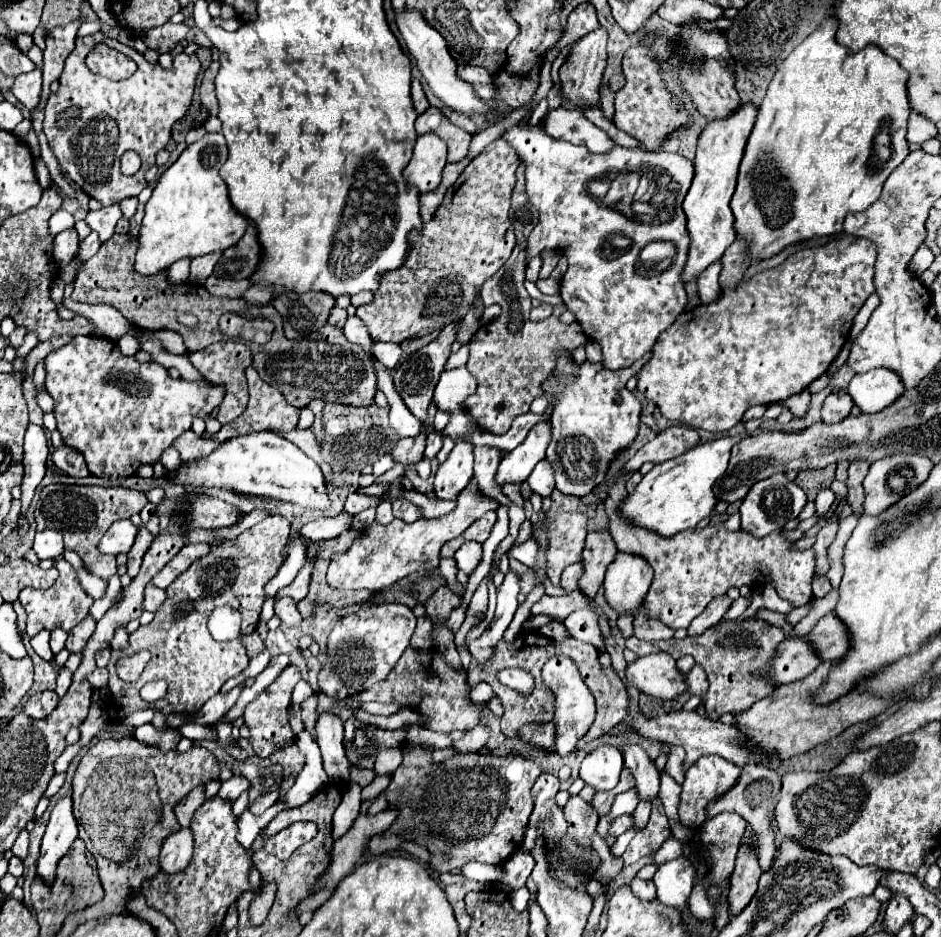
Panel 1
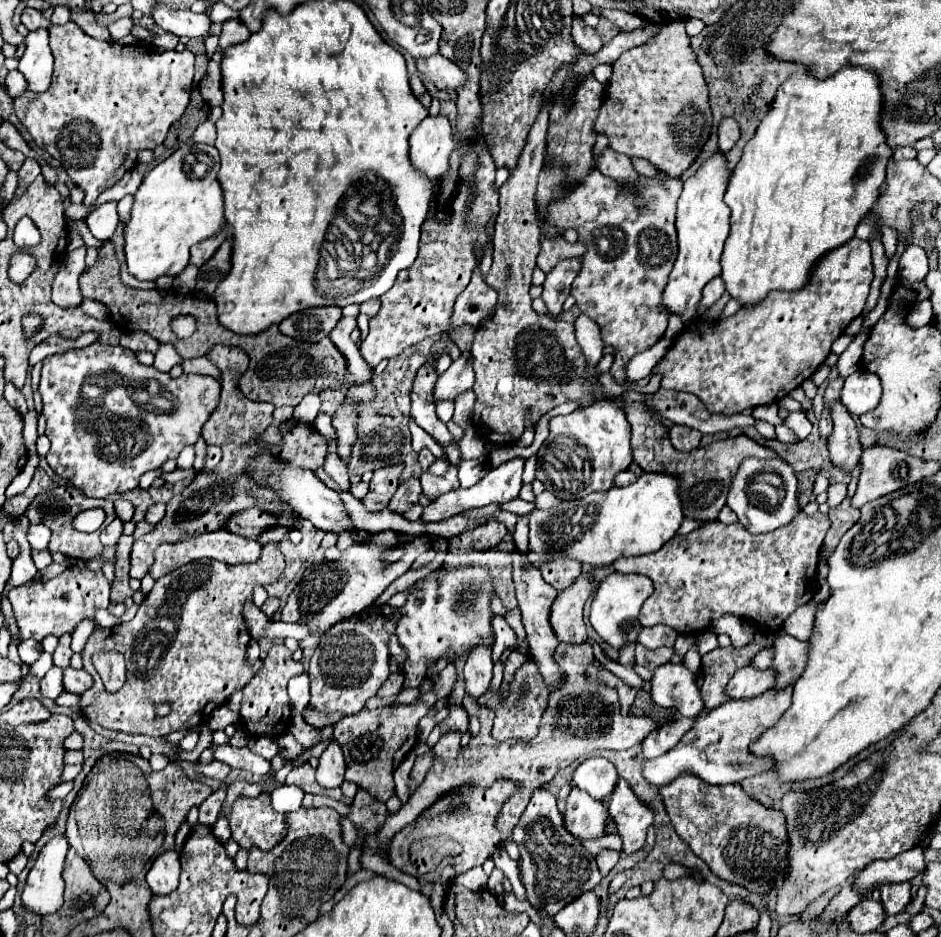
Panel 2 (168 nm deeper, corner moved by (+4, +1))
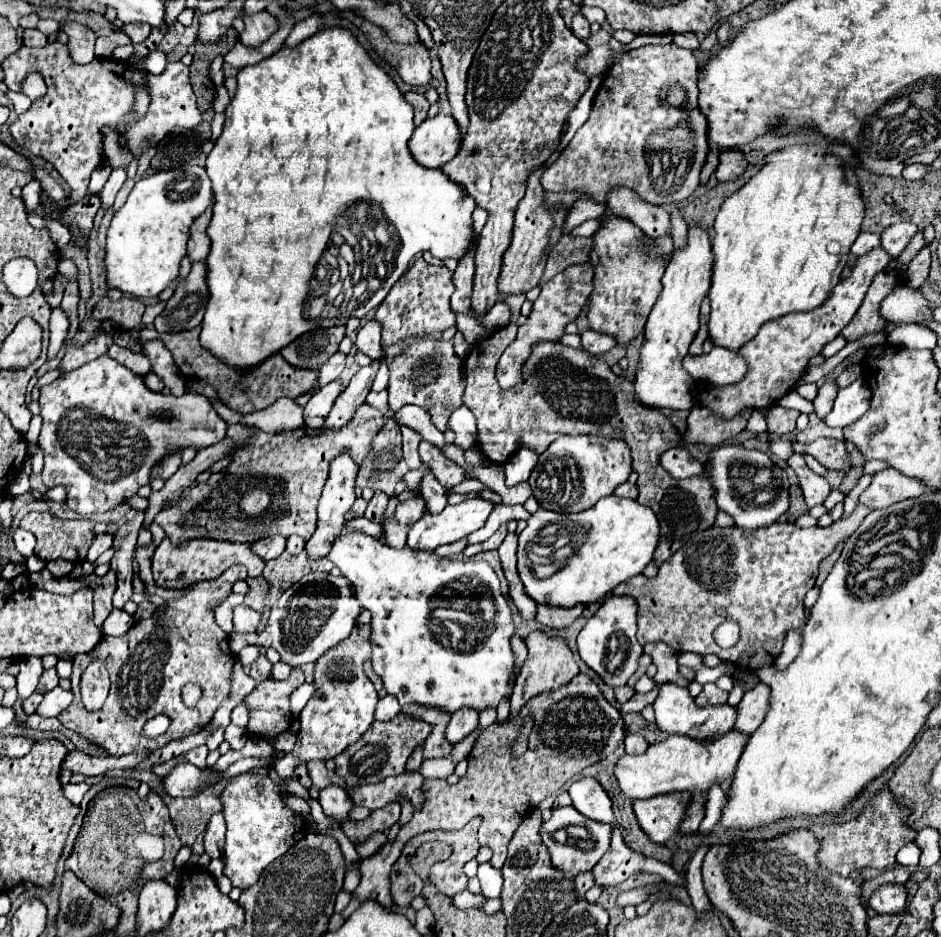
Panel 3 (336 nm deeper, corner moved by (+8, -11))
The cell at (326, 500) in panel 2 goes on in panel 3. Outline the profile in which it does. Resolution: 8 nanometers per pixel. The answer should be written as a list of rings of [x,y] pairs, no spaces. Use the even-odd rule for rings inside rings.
[[[346,526],[334,538],[328,558],[352,582],[360,604],[372,612],[372,666],[400,704],[418,702],[448,712],[470,706],[480,712],[512,694],[508,680],[514,666],[510,648],[514,624],[492,624],[496,610],[488,600],[496,598],[498,590],[492,590],[492,596],[490,590],[480,594],[476,584],[488,586],[488,582],[460,578],[466,570],[474,572],[466,566],[472,560],[436,558],[432,552],[414,552],[408,546],[396,550]],[[458,578],[460,582],[454,582]],[[434,600],[450,602],[434,606]]]

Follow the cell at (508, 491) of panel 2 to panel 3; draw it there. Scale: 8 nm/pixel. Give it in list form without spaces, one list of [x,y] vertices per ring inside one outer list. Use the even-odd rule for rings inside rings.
[[[468,498],[460,504],[448,504],[444,512],[440,512],[438,516],[434,514],[424,514],[424,518],[420,518],[418,522],[414,522],[412,530],[408,532],[408,546],[414,550],[434,550],[436,546],[442,544],[450,544],[456,542],[464,536],[468,536],[470,532],[478,530],[484,526],[486,518],[490,516],[490,512],[496,508],[494,502],[484,500],[484,498]]]

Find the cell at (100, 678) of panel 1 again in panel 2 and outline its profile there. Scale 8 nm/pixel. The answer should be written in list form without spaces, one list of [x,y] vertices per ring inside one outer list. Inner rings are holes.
[[[66,668],[64,670],[64,690],[72,692],[72,694],[82,694],[84,690],[88,690],[92,686],[92,676],[88,672],[74,670],[74,668]]]

